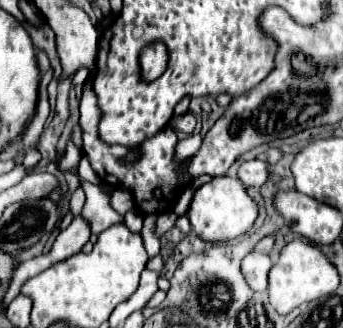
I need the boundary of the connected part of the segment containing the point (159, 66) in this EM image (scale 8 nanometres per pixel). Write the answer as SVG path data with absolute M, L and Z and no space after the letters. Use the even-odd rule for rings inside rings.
M161 42L152 43L144 48L139 58L141 76L145 82L151 82L166 70L169 55L166 46Z

